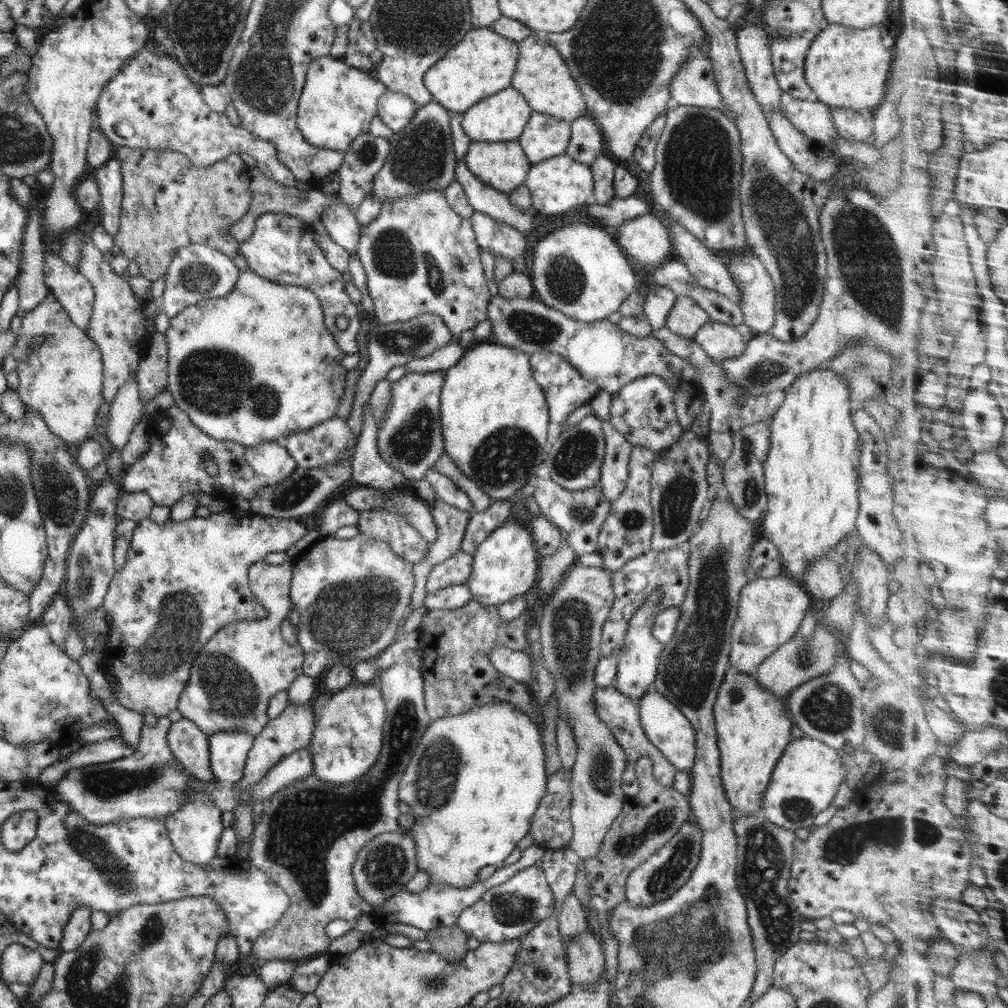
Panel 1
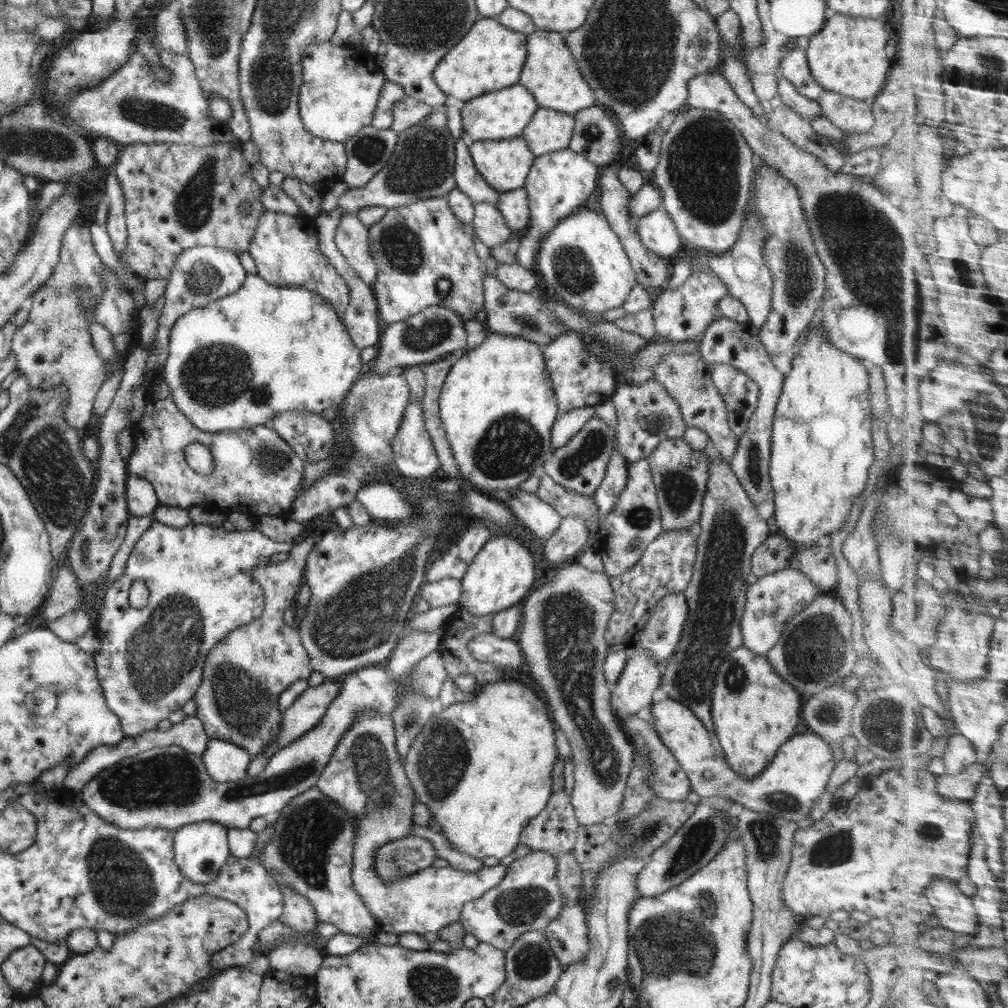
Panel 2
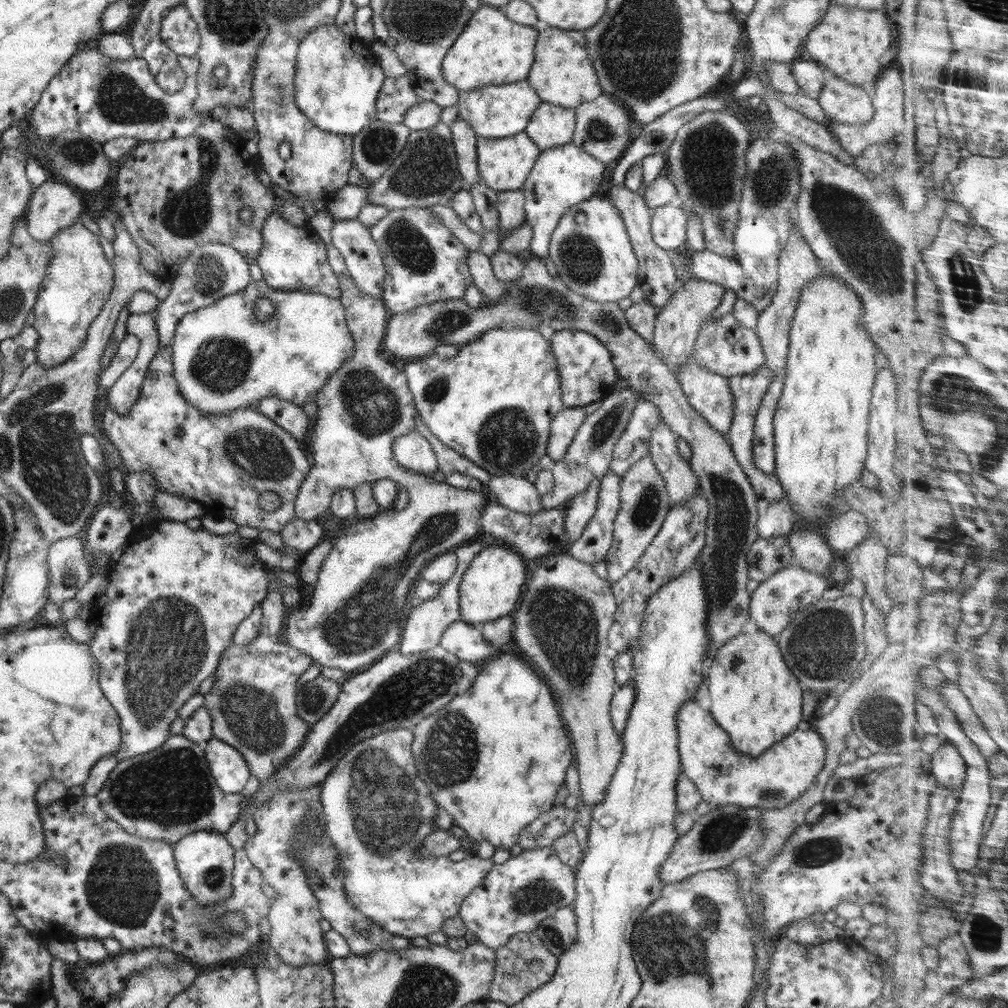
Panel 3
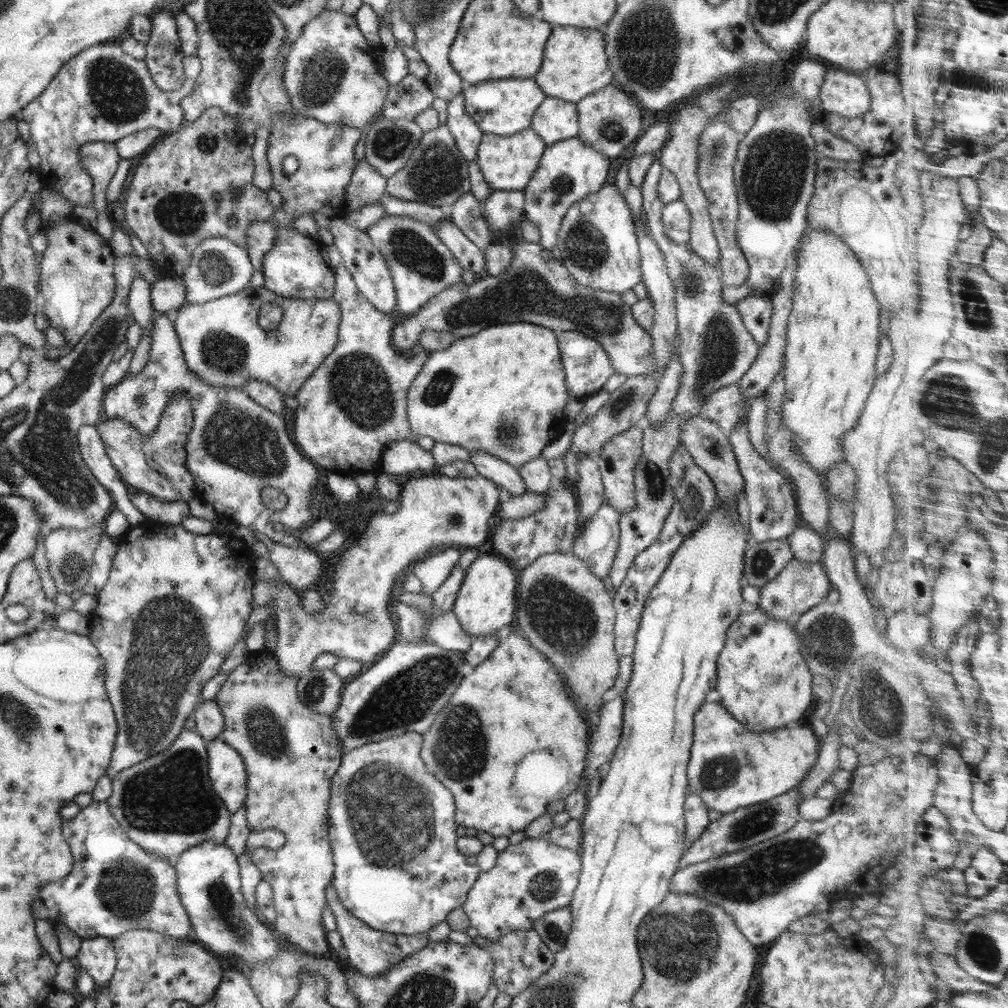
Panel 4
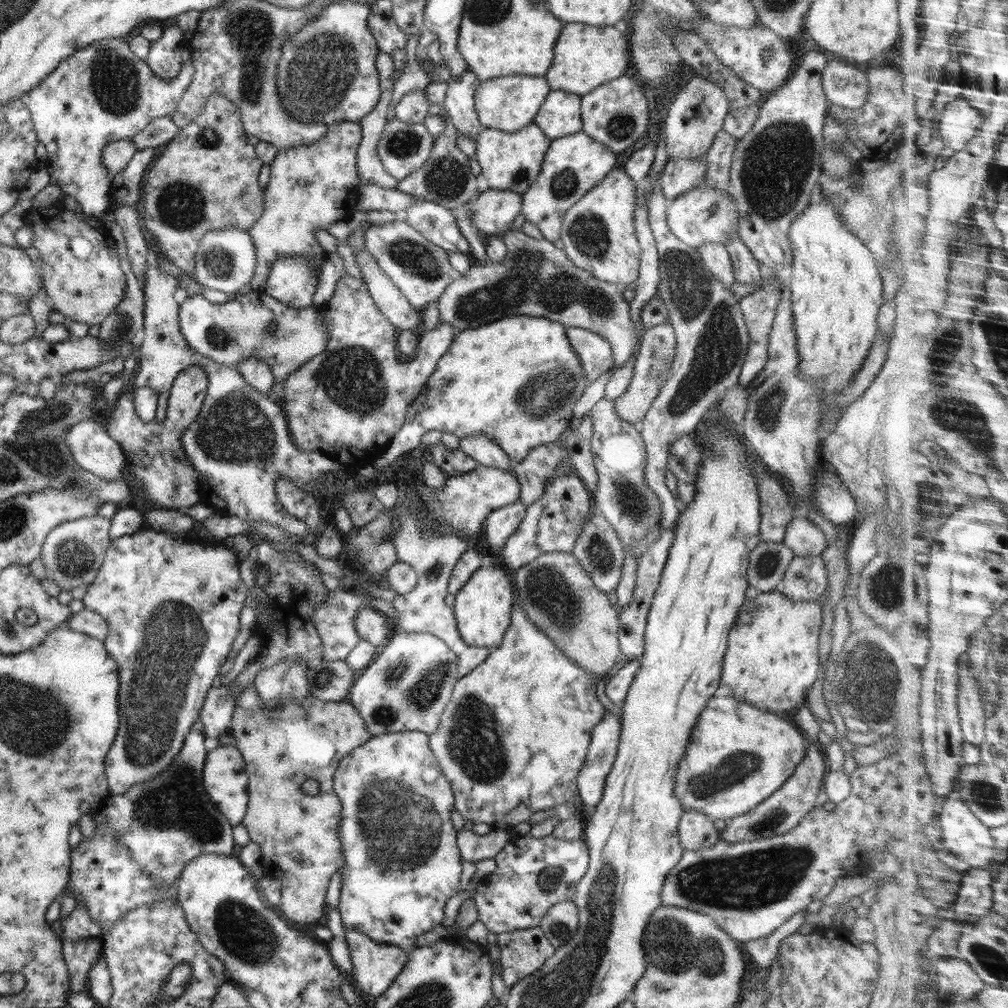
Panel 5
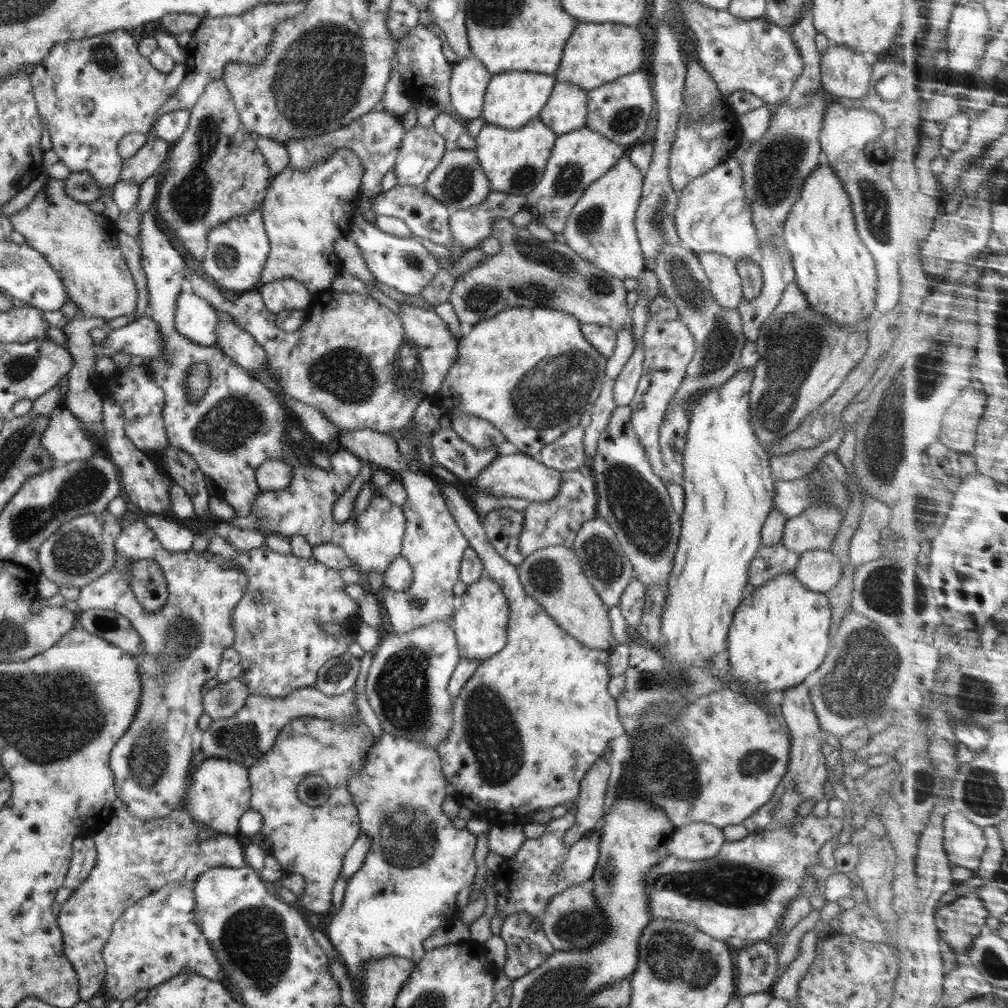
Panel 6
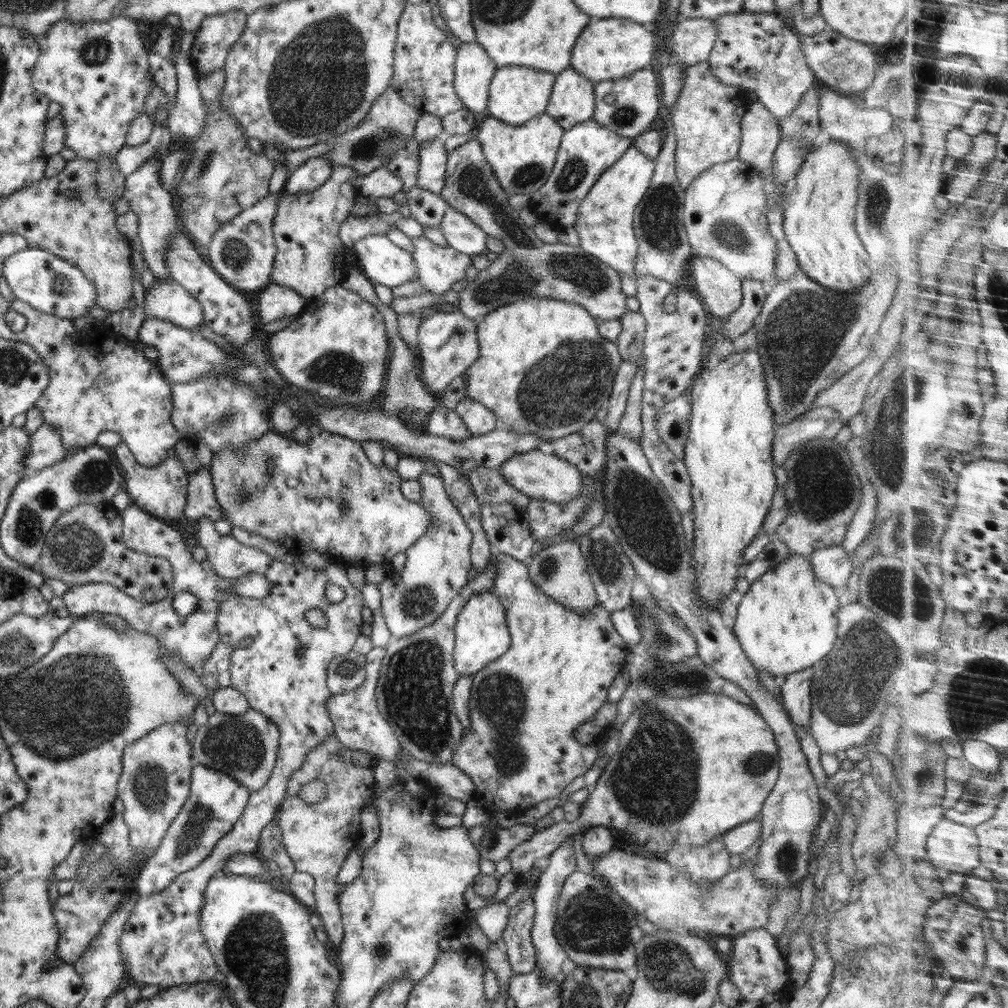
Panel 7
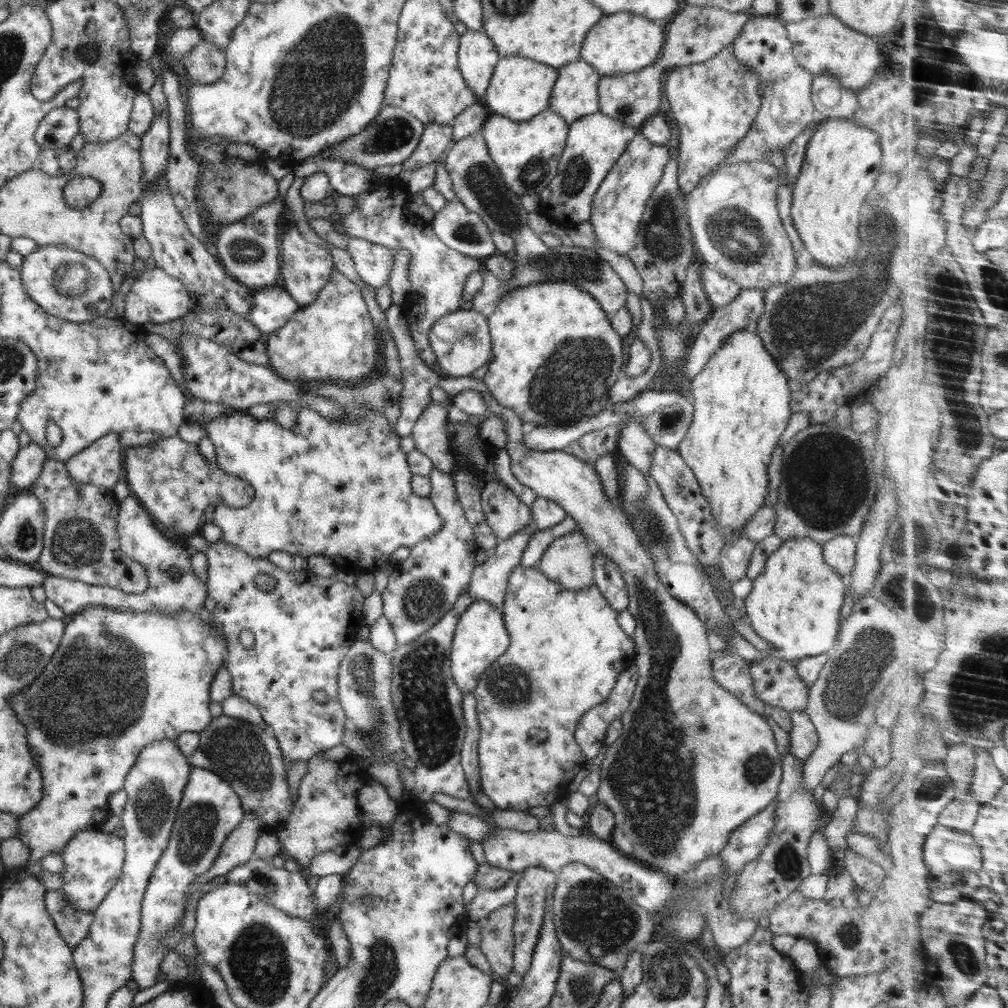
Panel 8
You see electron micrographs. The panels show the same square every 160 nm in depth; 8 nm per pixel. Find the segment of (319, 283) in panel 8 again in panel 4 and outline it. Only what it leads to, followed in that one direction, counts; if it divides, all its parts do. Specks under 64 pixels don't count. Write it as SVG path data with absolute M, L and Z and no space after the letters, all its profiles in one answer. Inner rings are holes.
M297 114L293 123L285 123L280 119L273 122L266 153L273 176L273 188L282 195L283 205L268 220L247 228L246 251L254 270L262 271L262 258L272 250L278 227L293 228L293 220L298 215L312 216L312 212L322 213L329 219L344 217L348 213L343 196L357 165L354 148L362 138L362 133L358 128L345 124L324 124L301 114ZM285 156L296 156L299 166L295 173L284 173L282 160Z

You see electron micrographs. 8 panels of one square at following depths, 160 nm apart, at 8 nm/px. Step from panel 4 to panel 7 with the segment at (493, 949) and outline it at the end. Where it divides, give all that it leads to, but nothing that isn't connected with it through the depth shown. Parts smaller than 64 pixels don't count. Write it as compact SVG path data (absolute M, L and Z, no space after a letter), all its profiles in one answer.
M527 897L510 909L501 940L513 974L528 974L537 966L537 954L531 941L535 917L532 897Z

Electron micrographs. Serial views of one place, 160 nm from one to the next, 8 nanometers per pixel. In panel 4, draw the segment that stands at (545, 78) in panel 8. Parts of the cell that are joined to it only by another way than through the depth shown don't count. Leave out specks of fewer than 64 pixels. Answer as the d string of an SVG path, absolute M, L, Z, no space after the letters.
M533 77L484 81L468 86L462 93L466 112L480 130L503 137L530 127L535 110L547 97Z

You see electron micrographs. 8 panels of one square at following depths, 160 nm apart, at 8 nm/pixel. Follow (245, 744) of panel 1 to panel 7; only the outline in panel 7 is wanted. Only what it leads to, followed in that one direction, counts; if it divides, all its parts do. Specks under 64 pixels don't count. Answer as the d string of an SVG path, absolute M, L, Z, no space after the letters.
M195 764L191 774L188 800L180 813L170 823L161 845L145 859L135 880L137 892L151 897L162 892L180 874L193 870L210 856L214 845L233 827L242 816L252 796L242 783L208 766Z

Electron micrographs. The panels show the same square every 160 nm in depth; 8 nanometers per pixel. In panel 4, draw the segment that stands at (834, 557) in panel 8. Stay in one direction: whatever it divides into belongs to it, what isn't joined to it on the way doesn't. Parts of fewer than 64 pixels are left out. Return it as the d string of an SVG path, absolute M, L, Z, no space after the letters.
M794 558L770 582L761 586L757 604L768 616L777 620L789 620L820 604L832 588L820 561L806 562Z

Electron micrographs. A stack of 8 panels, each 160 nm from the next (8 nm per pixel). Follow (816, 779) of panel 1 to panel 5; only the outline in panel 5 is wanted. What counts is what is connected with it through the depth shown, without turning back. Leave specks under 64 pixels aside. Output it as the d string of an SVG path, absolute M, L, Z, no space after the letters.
M734 696L709 698L690 733L684 757L676 767L674 796L683 812L700 812L714 820L728 820L746 814L786 783L806 757L806 741L802 732L789 719L762 711L739 701Z

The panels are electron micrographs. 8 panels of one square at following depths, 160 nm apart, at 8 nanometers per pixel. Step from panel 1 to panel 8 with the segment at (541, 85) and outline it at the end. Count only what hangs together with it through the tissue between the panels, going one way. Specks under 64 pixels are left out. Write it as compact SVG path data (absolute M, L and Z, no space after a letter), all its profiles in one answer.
M632 12L608 14L588 31L579 58L593 66L602 77L633 73L661 57L664 41L664 30L652 20Z

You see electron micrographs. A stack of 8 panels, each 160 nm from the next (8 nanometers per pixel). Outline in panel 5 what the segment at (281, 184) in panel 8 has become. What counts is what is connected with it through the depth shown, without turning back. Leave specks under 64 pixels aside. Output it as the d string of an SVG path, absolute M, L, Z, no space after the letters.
M224 228L210 230L200 239L195 256L194 281L202 288L214 289L235 296L244 285L250 283L256 270L256 248L247 229Z

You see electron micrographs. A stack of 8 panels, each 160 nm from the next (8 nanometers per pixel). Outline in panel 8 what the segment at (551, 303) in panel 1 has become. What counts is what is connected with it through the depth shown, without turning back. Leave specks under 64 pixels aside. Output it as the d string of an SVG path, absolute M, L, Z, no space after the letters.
M637 130L622 156L600 183L593 198L589 220L601 250L628 255L630 250L634 249L643 208L647 205L646 201L650 198L670 159L668 148L664 144L652 144L640 130Z

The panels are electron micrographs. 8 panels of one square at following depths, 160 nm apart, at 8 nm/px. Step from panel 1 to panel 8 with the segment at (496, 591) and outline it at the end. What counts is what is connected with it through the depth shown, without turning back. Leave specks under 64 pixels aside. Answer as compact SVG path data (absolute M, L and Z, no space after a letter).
M488 601L473 602L459 616L451 646L451 675L463 694L473 694L482 673L506 652L510 637L503 613Z

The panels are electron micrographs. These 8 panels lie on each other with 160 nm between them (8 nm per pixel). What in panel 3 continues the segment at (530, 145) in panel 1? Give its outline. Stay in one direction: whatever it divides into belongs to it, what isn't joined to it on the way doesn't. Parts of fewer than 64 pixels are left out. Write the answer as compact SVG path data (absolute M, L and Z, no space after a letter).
M541 102L532 113L524 132L544 151L570 142L574 129L574 109Z

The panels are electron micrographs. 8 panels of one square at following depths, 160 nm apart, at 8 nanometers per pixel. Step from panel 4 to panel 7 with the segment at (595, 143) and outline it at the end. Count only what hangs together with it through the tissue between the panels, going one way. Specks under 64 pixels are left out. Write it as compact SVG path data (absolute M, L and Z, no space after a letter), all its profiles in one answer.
M649 66L619 79L593 83L595 94L593 119L624 138L635 139L639 134L646 132L660 112L658 77L655 66Z

